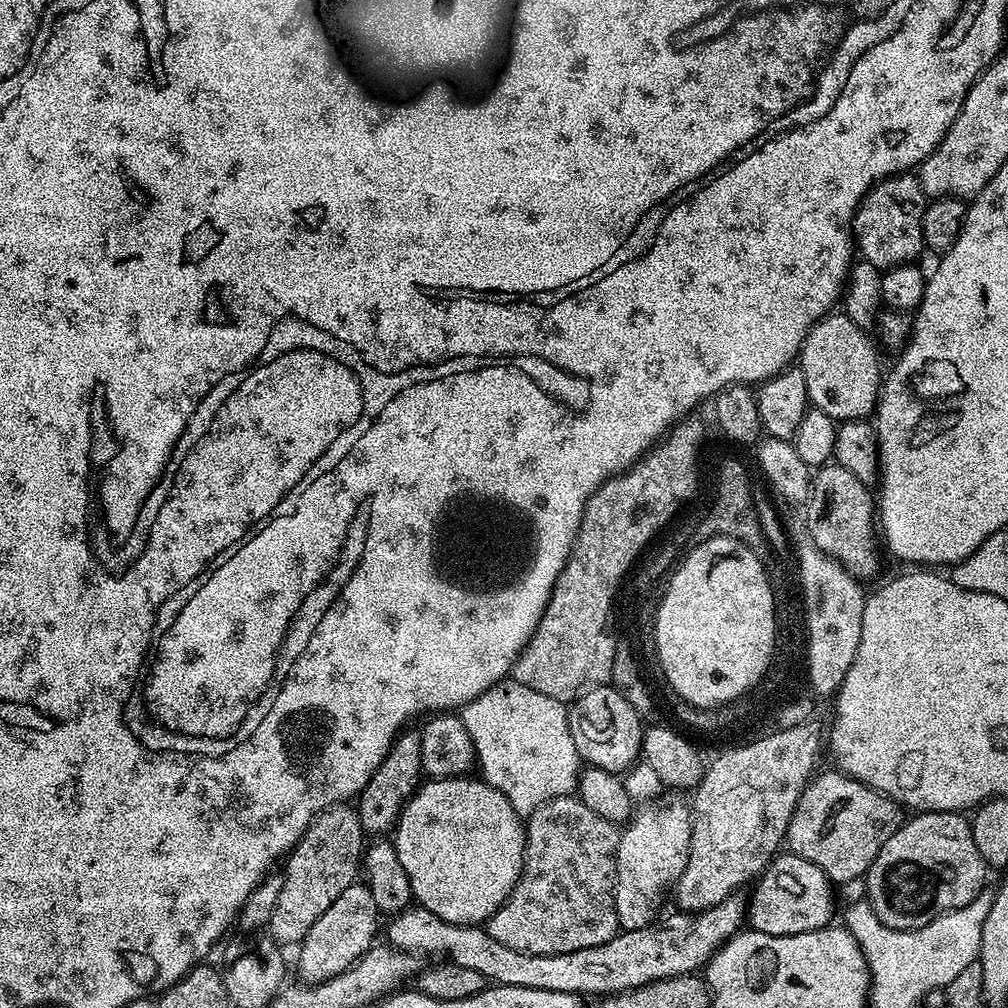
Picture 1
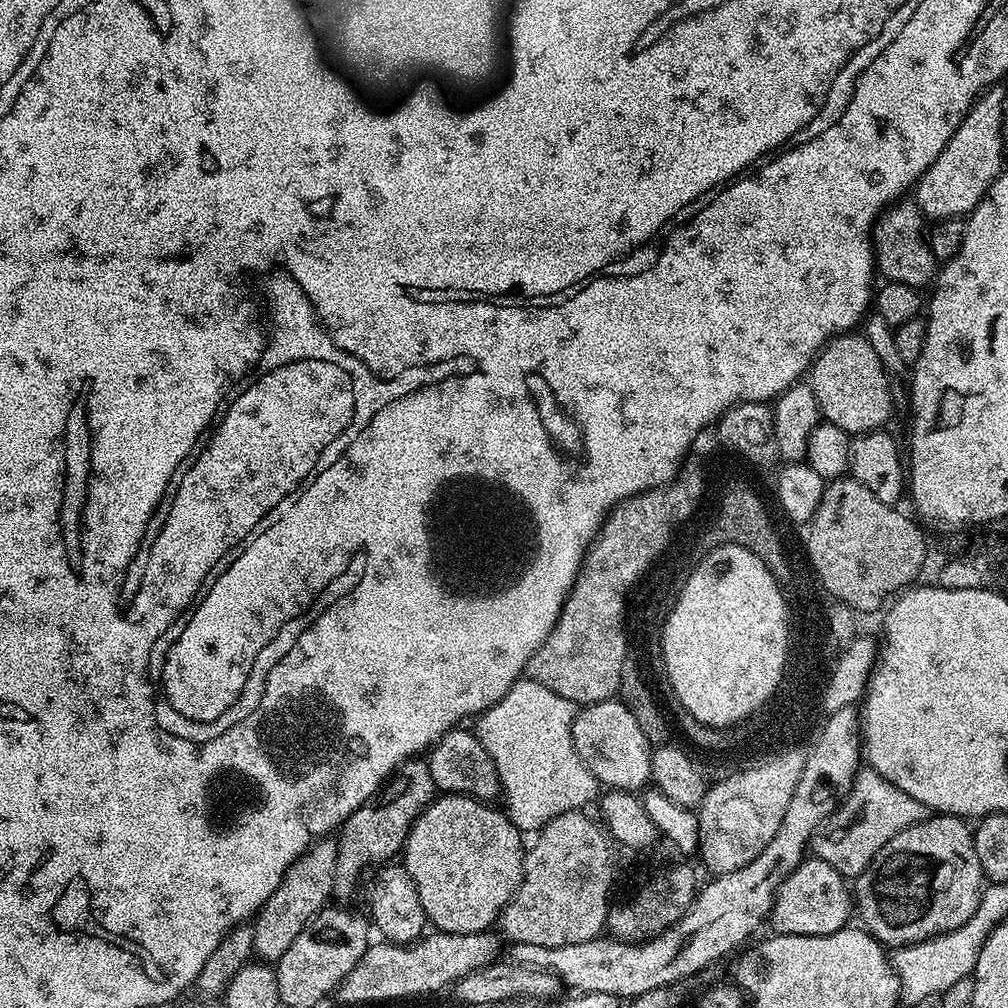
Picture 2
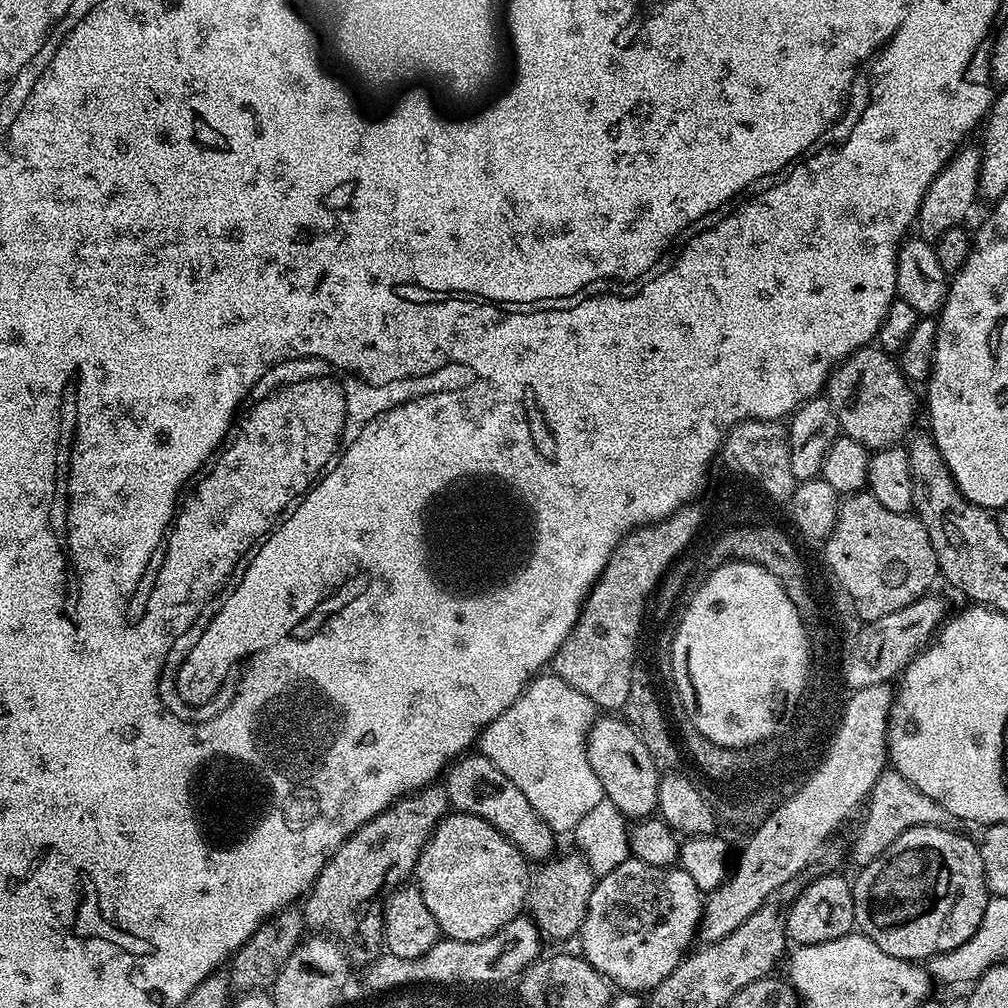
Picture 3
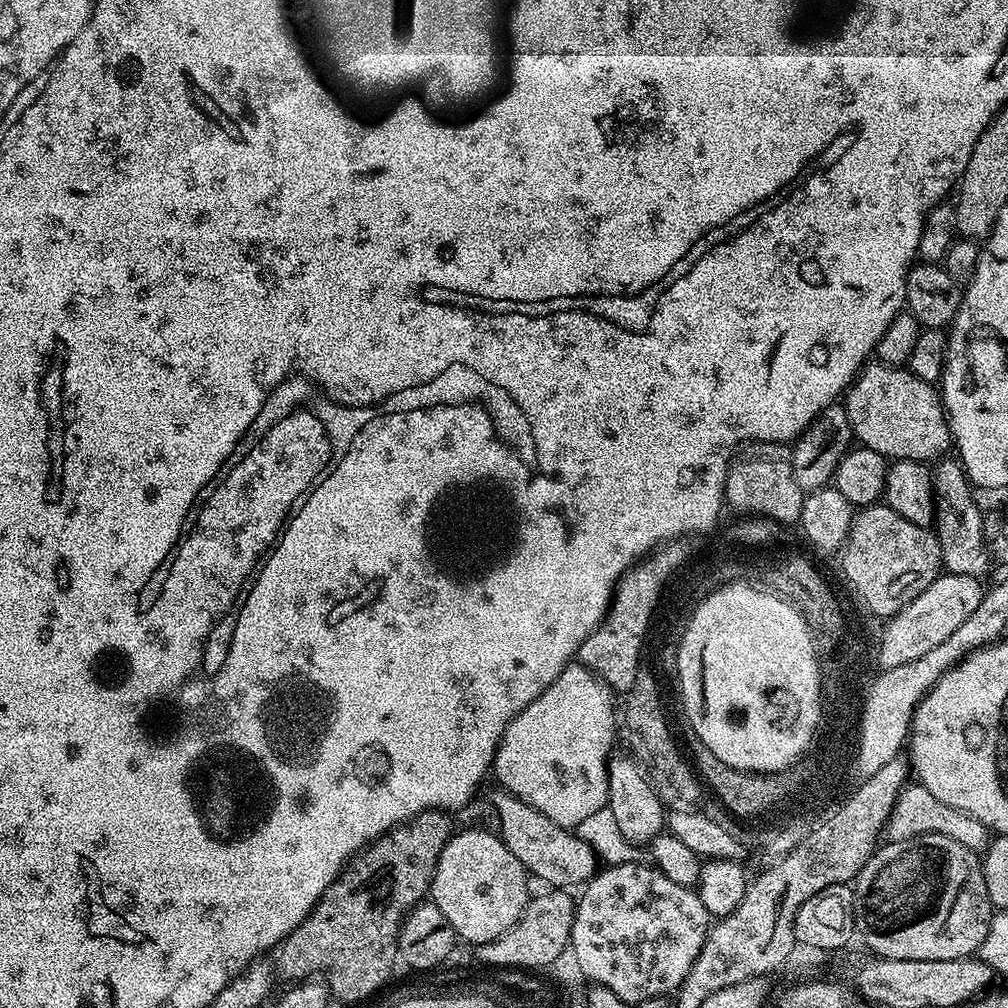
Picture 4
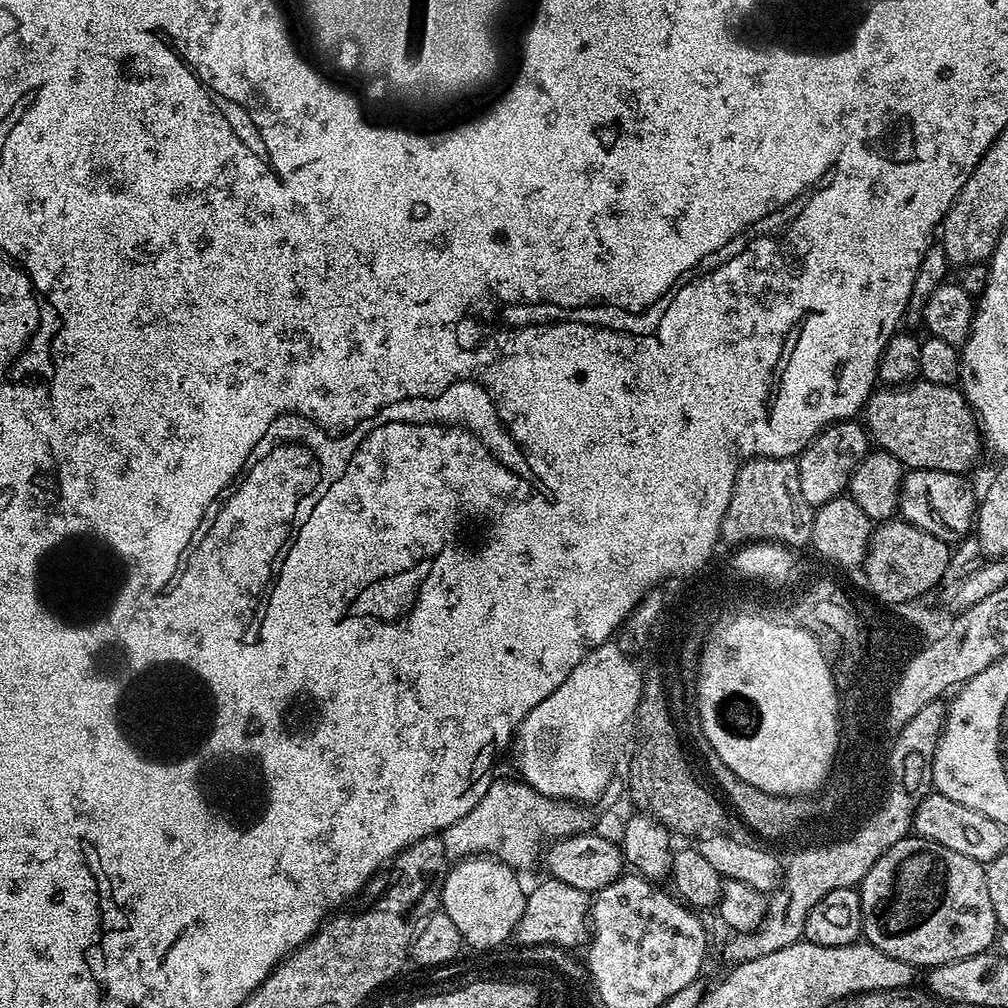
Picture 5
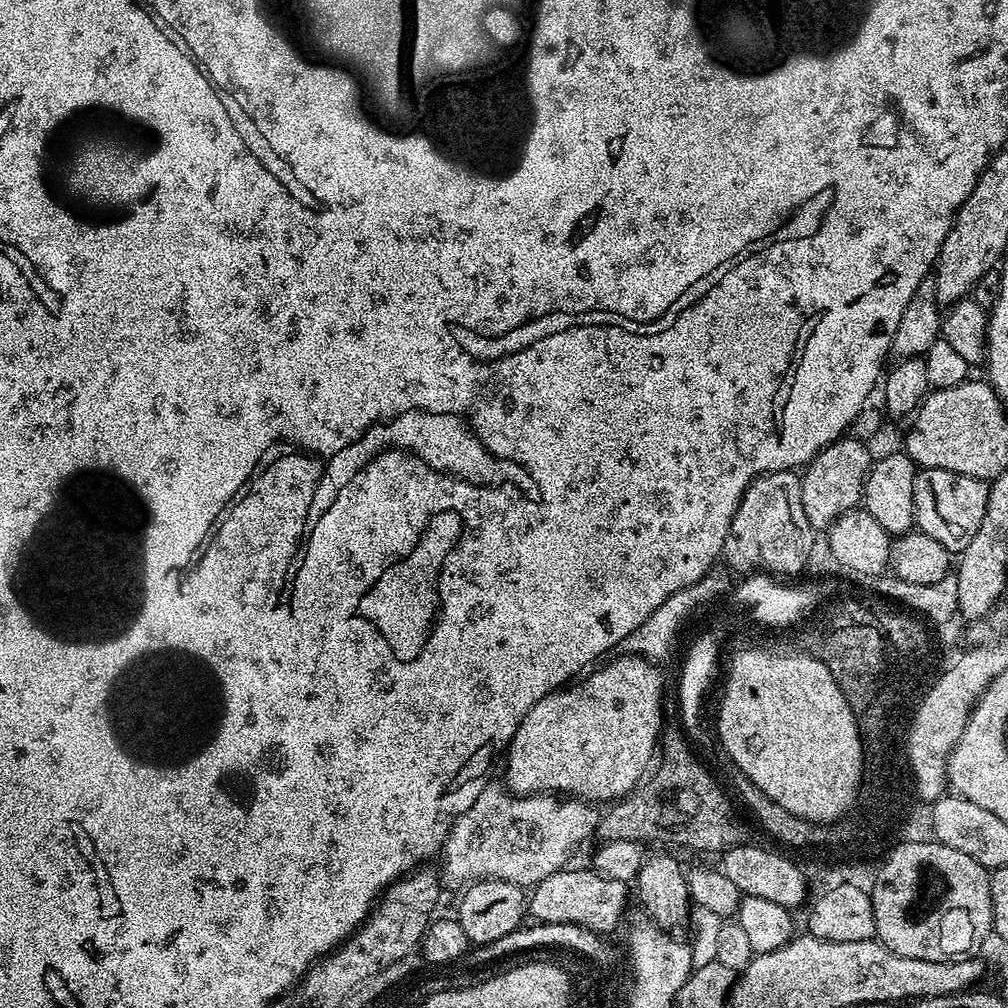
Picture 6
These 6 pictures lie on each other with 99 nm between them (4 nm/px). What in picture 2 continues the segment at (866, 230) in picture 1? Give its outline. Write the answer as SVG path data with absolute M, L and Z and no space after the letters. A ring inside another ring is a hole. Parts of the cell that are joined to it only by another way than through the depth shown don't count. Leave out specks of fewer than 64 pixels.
M901 199L880 213L874 229L874 259L885 281L902 282L917 290L927 289L935 281L938 261L928 245L926 218L920 213L915 199Z

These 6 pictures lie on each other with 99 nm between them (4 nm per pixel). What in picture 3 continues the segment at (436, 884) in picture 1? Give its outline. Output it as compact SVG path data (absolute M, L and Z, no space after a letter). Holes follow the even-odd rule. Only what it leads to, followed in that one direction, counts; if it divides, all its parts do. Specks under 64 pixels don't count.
M453 811L428 837L414 880L441 933L450 940L474 942L525 911L530 864L490 822L469 812Z

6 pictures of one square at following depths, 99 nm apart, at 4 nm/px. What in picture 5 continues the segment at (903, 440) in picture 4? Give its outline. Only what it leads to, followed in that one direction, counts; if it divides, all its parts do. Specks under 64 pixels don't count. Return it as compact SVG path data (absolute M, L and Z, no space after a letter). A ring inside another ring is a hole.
M917 379L903 386L881 387L869 396L868 403L862 409L862 420L875 447L881 452L894 454L894 458L898 458L898 462L908 470L925 468L968 474L972 463L980 456L980 448L982 452L982 437L968 399L959 387L950 384L935 384Z

